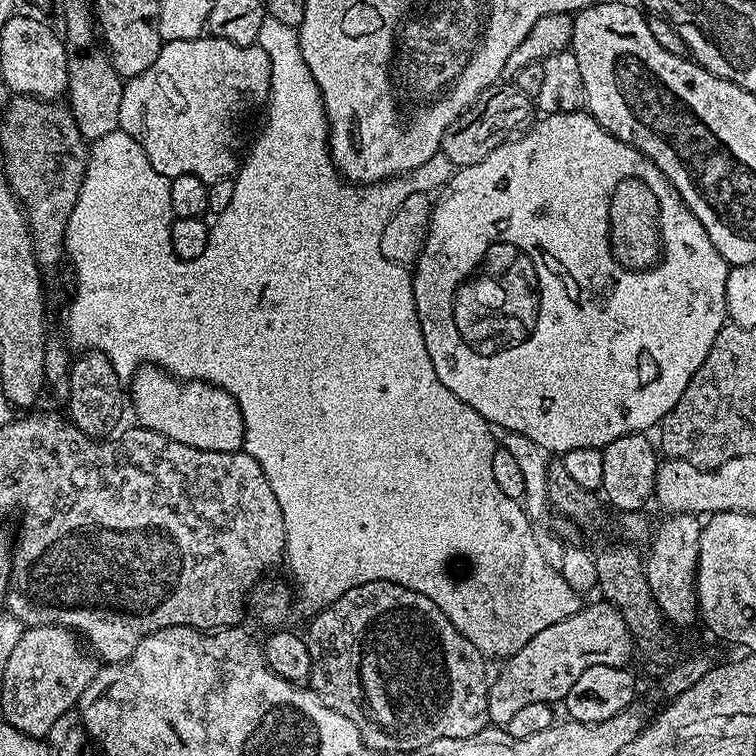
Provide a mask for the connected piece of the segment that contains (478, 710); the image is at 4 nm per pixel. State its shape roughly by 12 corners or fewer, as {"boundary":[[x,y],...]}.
{"boundary":[[379,580],[307,621],[311,691],[369,748],[489,727],[486,658]]}

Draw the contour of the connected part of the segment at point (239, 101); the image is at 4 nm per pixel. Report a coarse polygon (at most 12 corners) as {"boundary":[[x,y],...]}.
{"boundary":[[161,43],[119,131],[158,174],[235,177],[236,123],[265,103],[259,44]]}

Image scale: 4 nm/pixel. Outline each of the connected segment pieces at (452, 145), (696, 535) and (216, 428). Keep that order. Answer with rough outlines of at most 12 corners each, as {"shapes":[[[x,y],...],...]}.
{"shapes":[[[515,83],[487,88],[448,127],[456,168],[485,160],[534,120]],[[665,517],[644,573],[664,619],[698,620],[695,582],[702,520]],[[155,366],[130,381],[139,427],[182,446],[239,452],[238,402]]]}

